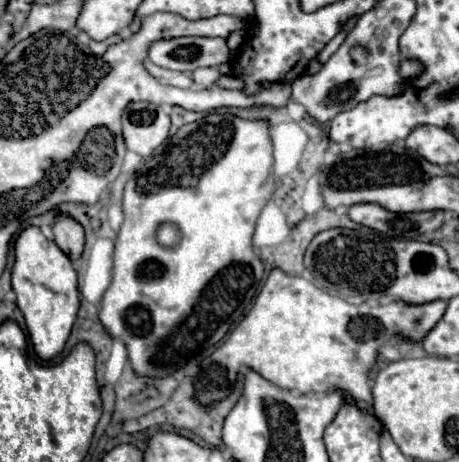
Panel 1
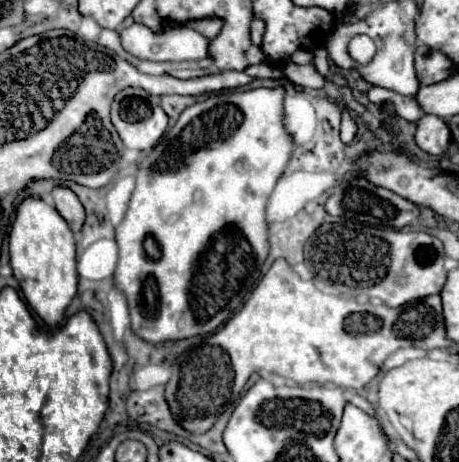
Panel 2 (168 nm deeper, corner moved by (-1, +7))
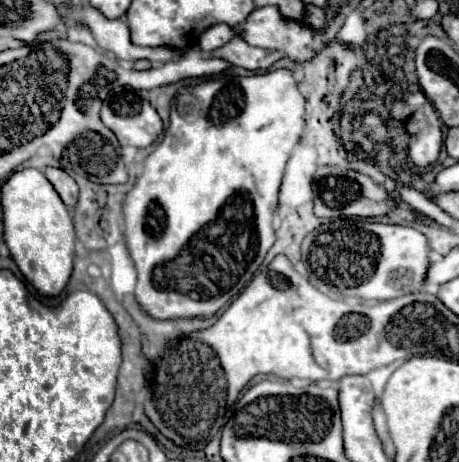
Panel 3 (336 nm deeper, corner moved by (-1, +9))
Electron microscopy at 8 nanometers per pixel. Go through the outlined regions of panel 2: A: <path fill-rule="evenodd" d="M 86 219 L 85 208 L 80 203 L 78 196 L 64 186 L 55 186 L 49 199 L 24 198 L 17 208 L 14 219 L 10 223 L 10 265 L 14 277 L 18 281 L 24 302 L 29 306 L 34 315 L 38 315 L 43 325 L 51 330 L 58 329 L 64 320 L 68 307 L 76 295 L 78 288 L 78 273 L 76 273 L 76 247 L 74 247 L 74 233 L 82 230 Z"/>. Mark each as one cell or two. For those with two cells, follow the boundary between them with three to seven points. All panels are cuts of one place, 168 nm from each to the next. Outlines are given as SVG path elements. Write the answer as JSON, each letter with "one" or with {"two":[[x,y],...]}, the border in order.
{"A":{"two":[[49,198],[55,210],[71,231]]}}

